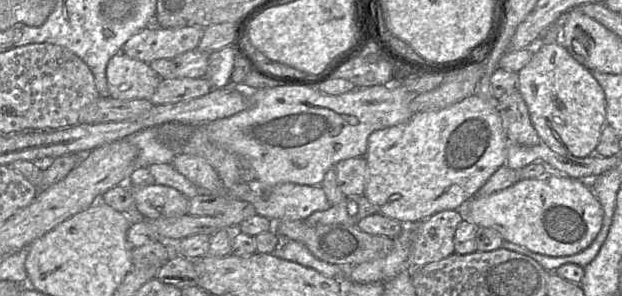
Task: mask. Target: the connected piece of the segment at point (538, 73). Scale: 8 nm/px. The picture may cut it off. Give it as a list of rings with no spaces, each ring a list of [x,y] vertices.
[[[559,41],[535,44],[531,61],[517,74],[517,89],[527,105],[532,125],[541,142],[559,154],[570,154],[577,158],[595,155],[606,125],[606,98],[593,73],[577,62]]]

